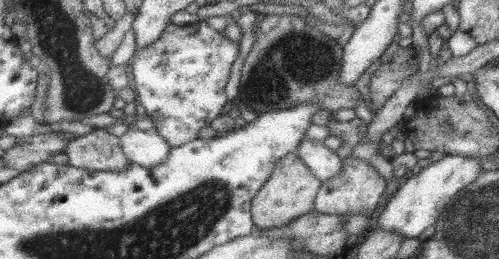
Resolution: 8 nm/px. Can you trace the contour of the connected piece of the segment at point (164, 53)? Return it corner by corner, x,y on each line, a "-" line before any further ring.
203,20
186,26
170,24
157,41
144,47
135,55
130,71
136,98
144,107
146,114
155,122
156,131
159,131
173,148
198,139
204,127
209,126
214,119
223,115
222,109
228,103
226,85
230,81
234,61
239,55
238,43
218,36
216,29

